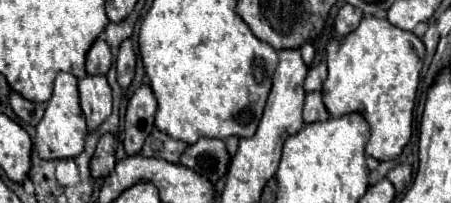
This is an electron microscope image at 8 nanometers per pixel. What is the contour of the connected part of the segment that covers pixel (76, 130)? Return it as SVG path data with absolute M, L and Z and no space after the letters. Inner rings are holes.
M58 73L54 83L52 99L48 101L46 113L36 125L36 147L40 159L74 159L84 151L84 137L86 137L86 119L80 109L78 99L78 79L72 73Z

